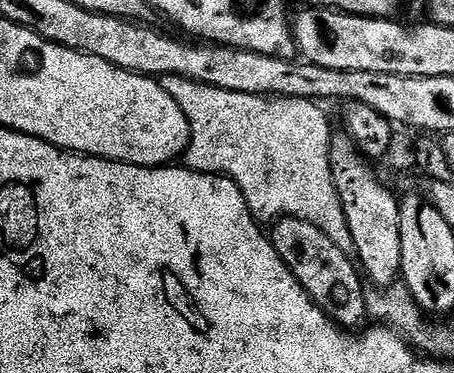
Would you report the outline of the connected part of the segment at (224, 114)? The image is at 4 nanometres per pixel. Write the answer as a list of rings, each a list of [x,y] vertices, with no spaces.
[[[165,77],[161,84],[181,107],[189,123],[191,142],[185,154],[185,165],[198,173],[217,173],[228,177],[245,195],[249,211],[260,223],[274,223],[281,217],[299,217],[313,223],[341,247],[348,255],[354,254],[353,235],[349,235],[349,223],[331,170],[331,121],[322,109],[322,104],[305,97],[276,97],[258,93],[238,93],[218,89],[212,85],[198,85],[184,77]]]

